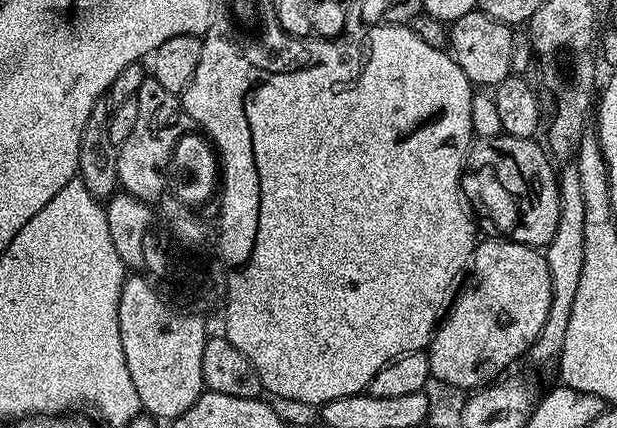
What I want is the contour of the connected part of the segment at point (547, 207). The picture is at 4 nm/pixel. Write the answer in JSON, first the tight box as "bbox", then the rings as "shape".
{"bbox":[468,133,560,248],"shape":[[[500,133],[493,138],[474,137],[469,145],[468,165],[472,168],[483,168],[483,164],[491,164],[495,172],[499,172],[499,184],[504,184],[511,194],[521,198],[521,210],[525,210],[525,226],[517,230],[512,241],[531,246],[545,248],[555,236],[560,218],[560,188],[558,171],[553,171],[554,159],[547,153],[546,147],[533,138],[520,138],[507,133]]]}

